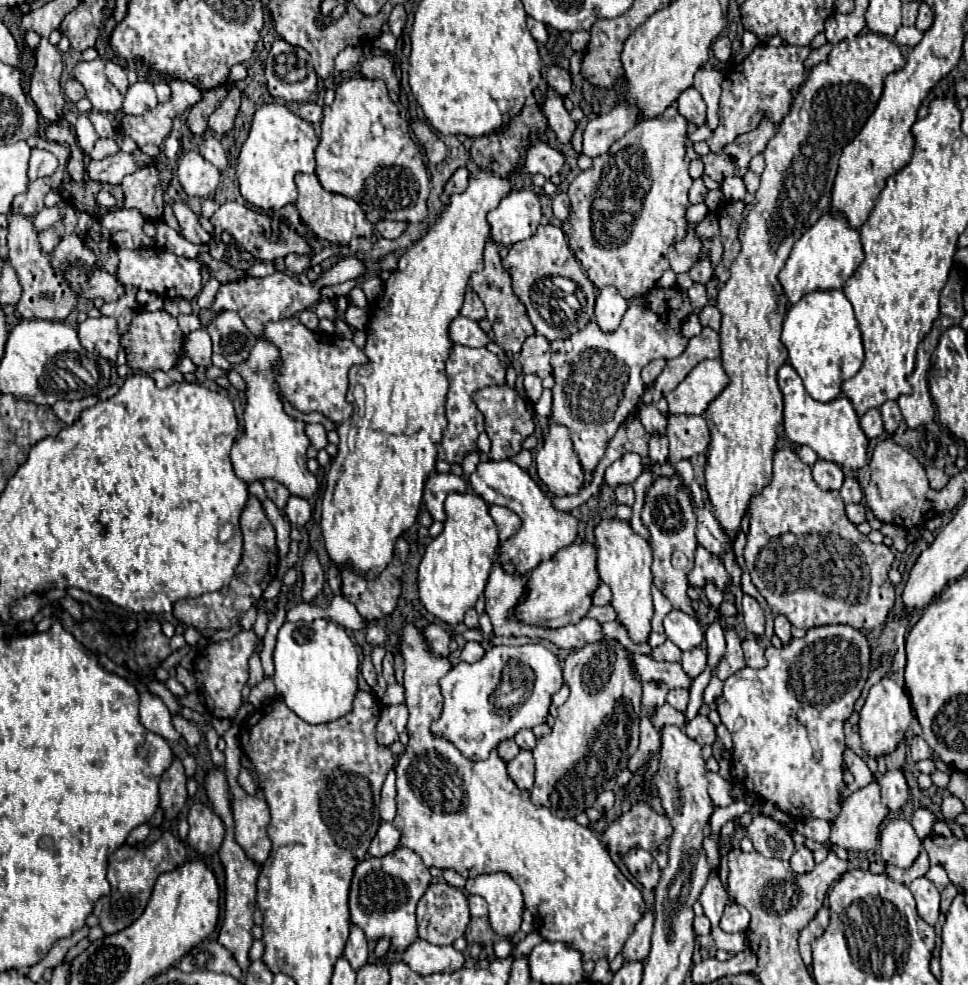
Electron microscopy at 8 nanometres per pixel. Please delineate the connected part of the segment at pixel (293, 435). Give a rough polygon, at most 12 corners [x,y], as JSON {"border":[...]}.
{"border":[[259,339],[245,363],[245,431],[231,449],[237,477],[275,479],[313,497],[305,423],[275,385],[279,351]]}

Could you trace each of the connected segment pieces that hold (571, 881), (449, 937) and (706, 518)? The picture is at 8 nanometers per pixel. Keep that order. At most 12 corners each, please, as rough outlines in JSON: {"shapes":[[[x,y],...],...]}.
{"shapes":[[[421,629],[401,653],[401,845],[465,879],[499,871],[539,935],[621,953],[647,911],[589,827],[517,789],[493,751],[431,737]],[[433,883],[417,905],[419,937],[451,945],[469,925],[463,891]],[[697,507],[697,541],[723,557],[731,583],[741,583],[731,541],[709,507]]]}

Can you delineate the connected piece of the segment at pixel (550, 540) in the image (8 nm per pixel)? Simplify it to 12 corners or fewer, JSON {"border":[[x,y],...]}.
{"border":[[481,461],[469,477],[523,525],[503,543],[507,573],[529,573],[577,537],[577,517],[517,463]]}

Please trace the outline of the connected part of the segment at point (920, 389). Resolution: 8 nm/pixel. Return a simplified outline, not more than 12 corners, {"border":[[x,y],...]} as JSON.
{"border":[[933,321],[917,349],[915,369],[907,377],[911,395],[897,403],[909,429],[935,415],[927,389],[929,357],[945,327]]}

